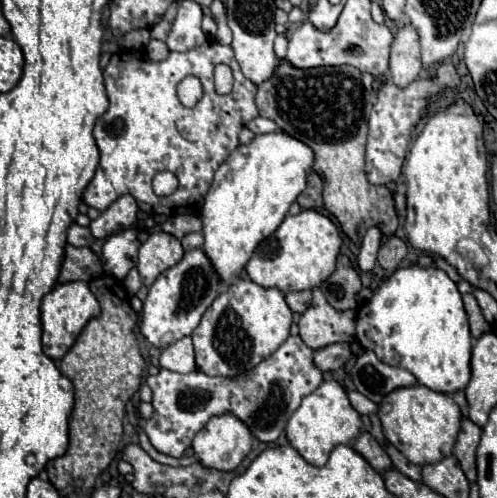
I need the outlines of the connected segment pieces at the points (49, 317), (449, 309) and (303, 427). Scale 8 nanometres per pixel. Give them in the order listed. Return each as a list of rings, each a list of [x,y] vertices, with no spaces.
[[[75,281],[75,283],[59,283],[49,295],[43,297],[41,303],[41,325],[43,325],[43,353],[53,361],[61,361],[63,355],[71,349],[77,335],[83,327],[93,319],[99,317],[99,303],[89,289],[89,283]]]
[[[411,265],[411,267],[405,267],[405,269],[397,269],[389,279],[381,281],[379,287],[375,289],[375,295],[357,309],[357,341],[361,343],[363,349],[373,351],[383,363],[407,369],[409,373],[415,375],[415,379],[421,385],[425,385],[425,387],[429,387],[433,391],[453,395],[455,391],[463,391],[469,385],[469,379],[471,379],[471,345],[473,345],[473,341],[471,341],[471,333],[469,333],[467,313],[463,309],[463,301],[461,301],[461,293],[457,291],[457,285],[443,271],[439,271],[439,269],[423,269],[423,267],[417,267],[417,265]]]
[[[329,379],[329,381],[323,381],[311,395],[303,399],[301,407],[289,417],[285,435],[293,445],[293,449],[309,465],[323,467],[329,459],[329,453],[337,445],[349,445],[359,435],[359,429],[361,429],[361,415],[351,407],[345,389],[337,381]]]

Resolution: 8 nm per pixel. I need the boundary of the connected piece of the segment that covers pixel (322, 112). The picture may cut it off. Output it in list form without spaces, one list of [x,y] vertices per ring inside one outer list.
[[[283,61],[271,79],[259,85],[255,105],[261,117],[273,119],[283,131],[307,143],[315,151],[313,171],[323,179],[323,201],[325,209],[339,221],[343,233],[359,247],[369,227],[379,227],[383,235],[391,237],[397,231],[397,213],[393,205],[393,193],[383,185],[371,185],[365,177],[365,143],[367,143],[367,121],[375,105],[373,77],[361,73],[355,67],[315,67],[311,71],[299,71]]]

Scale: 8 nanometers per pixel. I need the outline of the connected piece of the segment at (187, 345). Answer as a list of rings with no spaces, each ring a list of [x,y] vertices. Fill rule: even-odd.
[[[183,337],[177,343],[169,345],[161,353],[159,361],[161,361],[161,367],[165,367],[169,371],[177,371],[177,373],[191,373],[197,369],[195,349],[193,349],[193,343],[189,337]]]

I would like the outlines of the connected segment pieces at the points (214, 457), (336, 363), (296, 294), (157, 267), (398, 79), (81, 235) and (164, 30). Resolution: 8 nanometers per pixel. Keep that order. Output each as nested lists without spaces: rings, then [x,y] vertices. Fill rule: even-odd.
[[[233,415],[215,417],[195,435],[193,451],[203,467],[235,471],[251,451],[253,435]]]
[[[333,343],[315,351],[315,365],[321,371],[337,371],[353,357],[349,343]]]
[[[293,291],[293,293],[287,293],[285,301],[291,307],[291,311],[303,313],[311,305],[311,291]]]
[[[163,231],[153,233],[139,249],[139,263],[137,271],[141,275],[143,285],[151,285],[161,273],[171,269],[183,259],[183,247],[181,243]]]
[[[411,23],[399,27],[391,45],[391,61],[389,61],[391,79],[395,85],[409,85],[421,71],[421,55],[419,55],[419,33]]]
[[[73,223],[67,231],[67,241],[75,247],[91,247],[95,237],[91,235],[91,231],[87,227],[79,227],[77,223]]]
[[[169,7],[167,9],[167,15],[163,15],[163,19],[155,27],[151,27],[151,37],[153,39],[159,39],[159,41],[165,41],[167,35],[169,35],[169,31],[171,31],[173,19],[175,19],[175,9]]]

